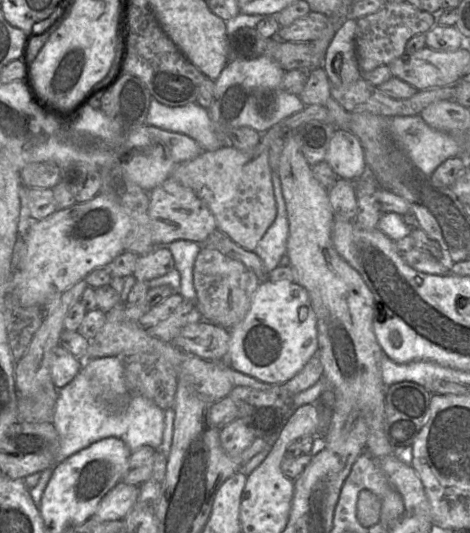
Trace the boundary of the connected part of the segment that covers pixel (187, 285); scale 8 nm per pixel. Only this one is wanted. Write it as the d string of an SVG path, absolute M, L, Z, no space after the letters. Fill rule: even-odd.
M176 240L167 245L173 259L175 269L180 274L179 293L184 299L196 302L193 268L202 245L189 240Z

